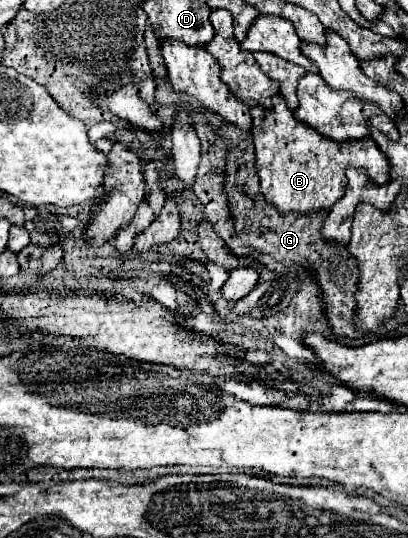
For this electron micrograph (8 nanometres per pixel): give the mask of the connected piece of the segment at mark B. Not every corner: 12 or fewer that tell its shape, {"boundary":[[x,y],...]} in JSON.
{"boundary":[[281,94],[251,118],[261,190],[279,212],[331,208],[347,166],[377,184],[373,140],[333,144]]}

